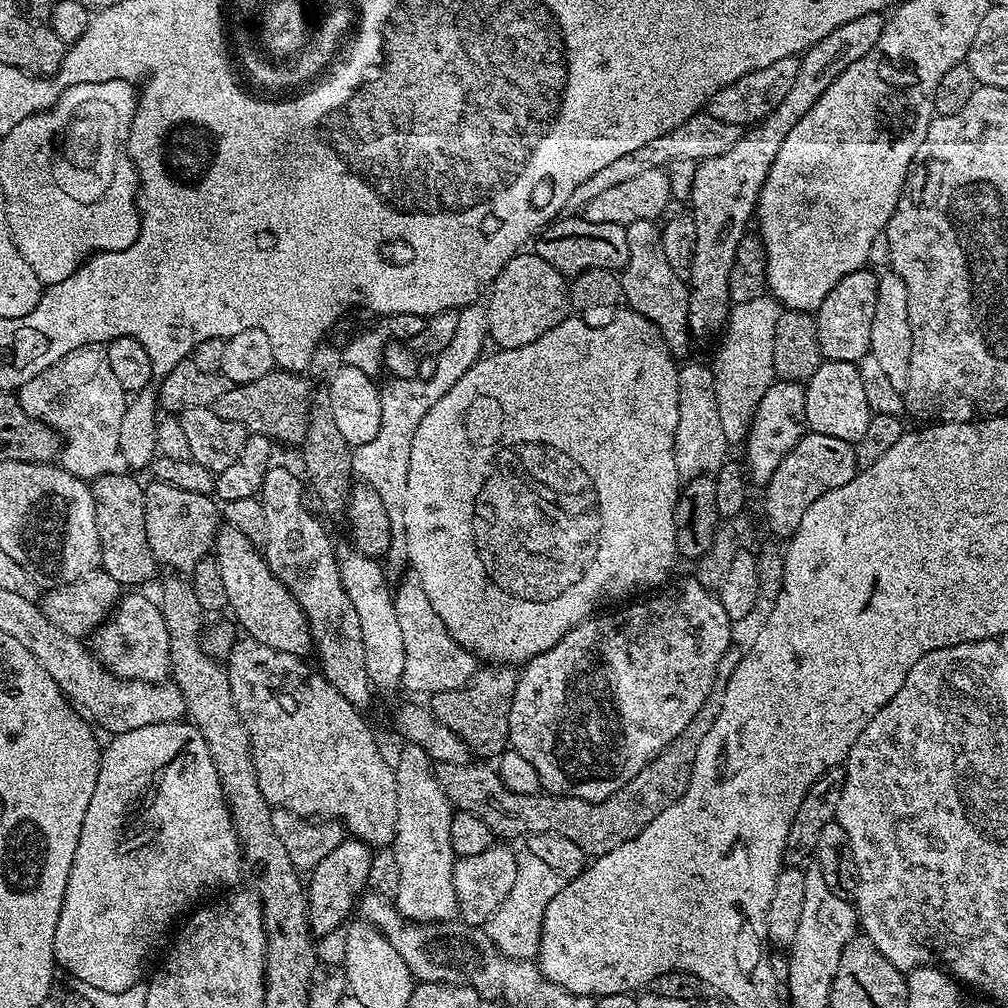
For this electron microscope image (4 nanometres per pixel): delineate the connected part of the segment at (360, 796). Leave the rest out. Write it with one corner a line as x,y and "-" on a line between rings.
251,638
237,639
232,653
226,659
228,677
230,678
230,690
234,694
234,702
238,706
238,714
242,714
242,722
250,734
250,746
254,758
254,770
258,774
258,787
273,808
285,808
294,814
305,818
319,818
320,820
339,820
344,825
349,837
361,840
372,845
373,849
387,848
396,839
396,823
398,822
398,790
396,789
396,770
386,757
380,753
380,744
372,733
370,725
364,721
365,713
355,708
328,679
324,673
308,665
307,659
286,654
282,650
274,650
270,646
262,646
262,642

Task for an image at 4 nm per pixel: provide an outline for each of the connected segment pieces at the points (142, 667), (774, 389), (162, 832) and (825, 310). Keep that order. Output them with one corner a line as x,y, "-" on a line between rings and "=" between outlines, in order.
125,595
116,605
109,619
99,629
100,644
104,647
103,659
107,667
121,680
151,680
164,682
169,679
170,638
166,622
155,599
=
777,379
770,385
756,406
749,426
747,439
743,445
743,459
746,461
746,472
751,483
763,486
774,478
774,470
778,470
782,458
798,446
798,442
806,435
806,394
805,385
795,380
=
177,722
142,726
138,730
115,733
109,740
112,741
108,745
103,745
94,794
90,794
90,806
86,806
86,818
82,818
82,834
78,834
78,850
74,850
74,862
70,866
70,878
66,882
66,898
62,902
62,914
58,914
58,926
54,930
54,960
80,984
98,986
98,990
121,992
141,983
140,971
144,968
144,959
151,954
160,935
172,923
175,925
197,903
195,900
207,888
216,892
219,888
228,890
239,885
236,883
240,876
242,880
242,861
240,839
236,837
236,827
232,825
232,815
228,813
228,803
224,800
224,791
218,782
218,770
214,770
214,758
210,758
210,750
206,750
206,738
202,738
195,724
=
867,267
859,268
854,274
846,274
846,278
842,278
842,282
838,282
838,286
834,286
834,290
830,290
830,294
826,294
826,298
822,302
822,306
817,308
814,315
816,317
816,325
818,326
818,342
820,343
820,355
824,360
837,360
838,362
850,362
856,364
863,356
869,355
870,352
870,326
874,322
874,306
878,302
878,282
880,276
875,271
869,270

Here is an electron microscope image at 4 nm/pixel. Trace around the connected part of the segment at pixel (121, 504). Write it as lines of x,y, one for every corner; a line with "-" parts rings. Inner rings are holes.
113,470
90,484
100,539
99,567
122,586
144,584
147,580
154,579
158,571
150,542
146,538
145,485
139,484
134,477
136,476
127,471

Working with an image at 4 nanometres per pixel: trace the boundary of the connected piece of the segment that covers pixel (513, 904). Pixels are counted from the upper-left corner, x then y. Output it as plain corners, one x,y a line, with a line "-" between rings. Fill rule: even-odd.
526,850
517,855
516,861
518,874
514,878
514,886
510,886
506,902
502,902
502,906
498,906
489,918
486,931
499,955
509,956
511,960
535,961
540,952
542,918
546,914
546,906
550,906
550,898
558,894
562,881
554,870
550,870
550,866
546,866
546,862

